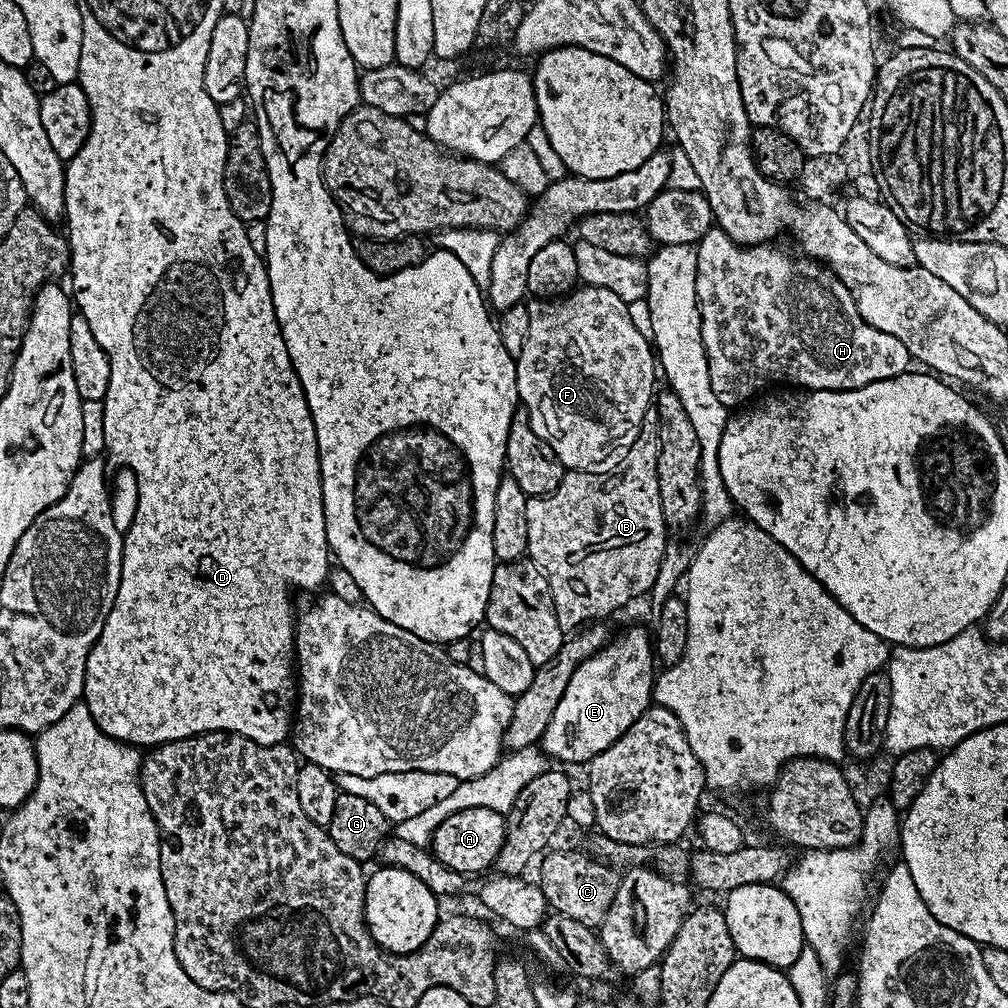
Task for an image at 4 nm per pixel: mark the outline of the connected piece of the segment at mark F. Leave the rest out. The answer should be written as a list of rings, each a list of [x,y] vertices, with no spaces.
[[[587,286],[577,287],[567,296],[559,298],[532,298],[527,301],[528,313],[530,314],[530,330],[526,330],[526,342],[522,346],[520,355],[515,357],[516,361],[516,385],[520,395],[519,403],[523,411],[528,413],[528,420],[532,423],[534,434],[542,438],[554,450],[554,454],[560,459],[561,465],[568,470],[592,470],[597,466],[604,466],[615,452],[623,453],[631,449],[641,439],[640,423],[644,415],[649,415],[650,405],[654,400],[654,387],[652,379],[658,376],[658,364],[654,359],[654,348],[649,337],[640,333],[638,325],[632,321],[628,313],[629,305],[618,294],[610,294],[610,290],[601,288],[589,288]]]

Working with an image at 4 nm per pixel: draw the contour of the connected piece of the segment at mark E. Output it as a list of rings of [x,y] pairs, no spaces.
[[[628,628],[621,636],[607,641],[592,655],[580,661],[574,670],[562,702],[544,730],[543,751],[568,764],[590,762],[606,750],[654,700],[653,637],[649,629]]]

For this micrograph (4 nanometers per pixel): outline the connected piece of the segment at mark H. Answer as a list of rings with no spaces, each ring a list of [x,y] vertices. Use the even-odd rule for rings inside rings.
[[[715,226],[695,245],[696,305],[700,307],[700,329],[702,330],[704,353],[708,359],[708,369],[710,370],[710,386],[714,386],[714,394],[718,394],[718,402],[722,402],[724,407],[729,410],[735,409],[737,406],[751,401],[761,390],[767,389],[769,387],[767,384],[771,380],[789,380],[792,383],[789,385],[799,386],[801,389],[814,392],[818,390],[848,392],[851,388],[861,388],[870,382],[894,378],[895,376],[900,376],[903,372],[909,371],[910,357],[906,346],[902,342],[898,342],[898,338],[894,334],[886,334],[882,330],[870,326],[864,320],[864,314],[857,306],[856,299],[852,297],[848,287],[836,277],[835,272],[828,265],[821,264],[819,260],[813,260],[803,254],[791,256],[790,253],[783,252],[780,248],[772,247],[776,246],[771,243],[741,246],[741,244],[731,240],[724,231]]]

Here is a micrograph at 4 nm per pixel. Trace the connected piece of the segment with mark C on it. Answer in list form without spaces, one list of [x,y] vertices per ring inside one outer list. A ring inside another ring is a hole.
[[[551,852],[543,857],[544,861],[539,861],[541,864],[538,877],[549,909],[596,928],[606,918],[606,910],[610,910],[614,894],[618,894],[621,873],[613,865],[599,858],[589,858],[587,855],[584,857],[580,852]]]

